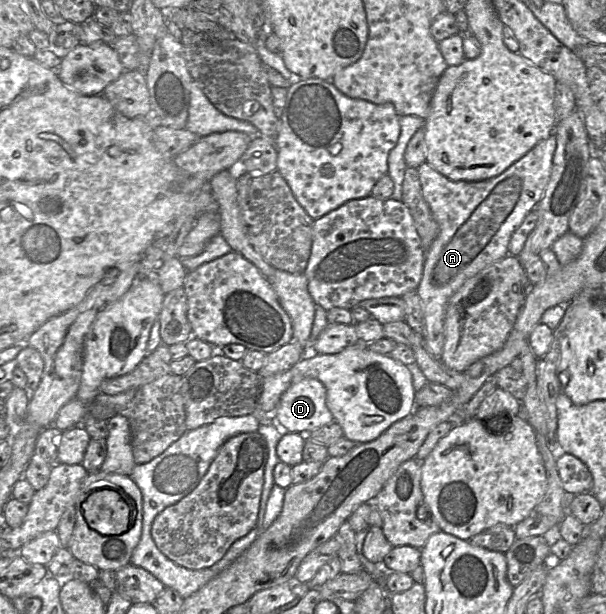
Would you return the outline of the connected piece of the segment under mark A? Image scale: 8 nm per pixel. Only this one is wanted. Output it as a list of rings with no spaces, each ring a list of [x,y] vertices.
[[[552,133],[504,172],[482,181],[450,180],[433,169],[426,161],[418,167],[422,194],[439,226],[439,233],[426,252],[423,277],[417,293],[421,298],[424,310],[424,339],[431,353],[439,359],[445,343],[444,320],[449,299],[468,279],[509,254],[508,247],[512,234],[521,225],[526,215],[534,210],[544,195],[551,175],[556,146],[557,139]]]

